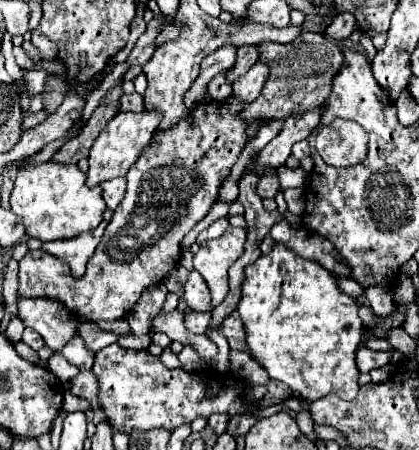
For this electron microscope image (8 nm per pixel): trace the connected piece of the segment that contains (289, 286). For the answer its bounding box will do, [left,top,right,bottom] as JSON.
[238,243,364,403]

